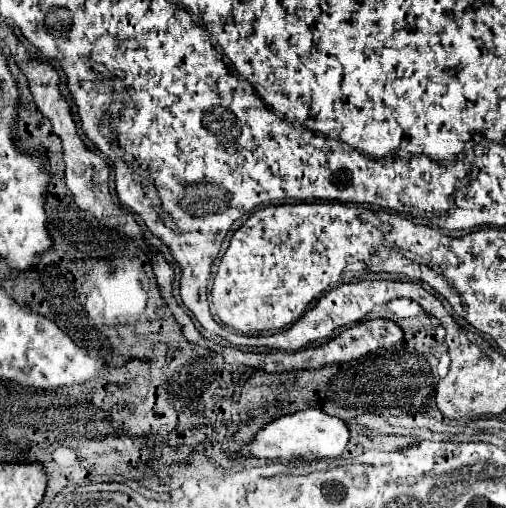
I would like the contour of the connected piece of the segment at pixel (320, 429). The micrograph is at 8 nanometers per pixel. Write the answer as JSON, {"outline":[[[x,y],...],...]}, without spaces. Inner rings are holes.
{"outline":[[[303,409],[293,415],[283,415],[277,421],[269,423],[255,441],[245,445],[241,453],[245,457],[259,459],[319,459],[319,457],[339,457],[347,447],[351,435],[347,425],[333,415],[327,415],[319,409]]]}

